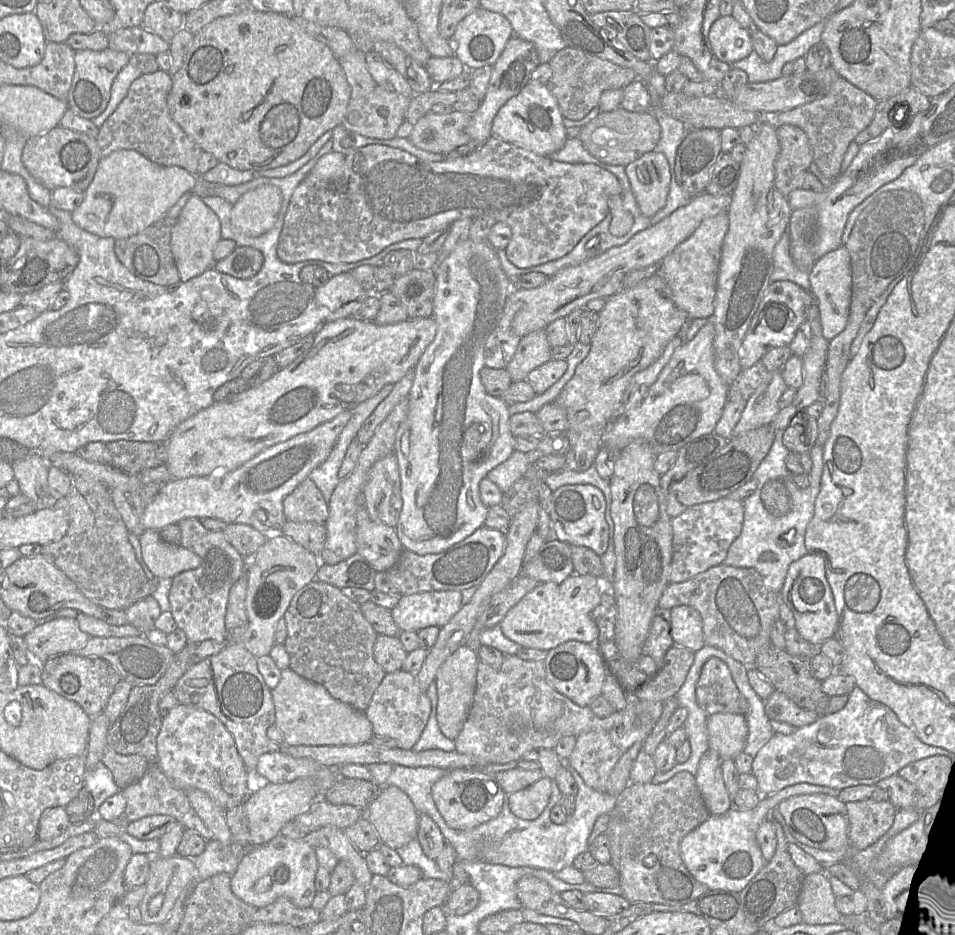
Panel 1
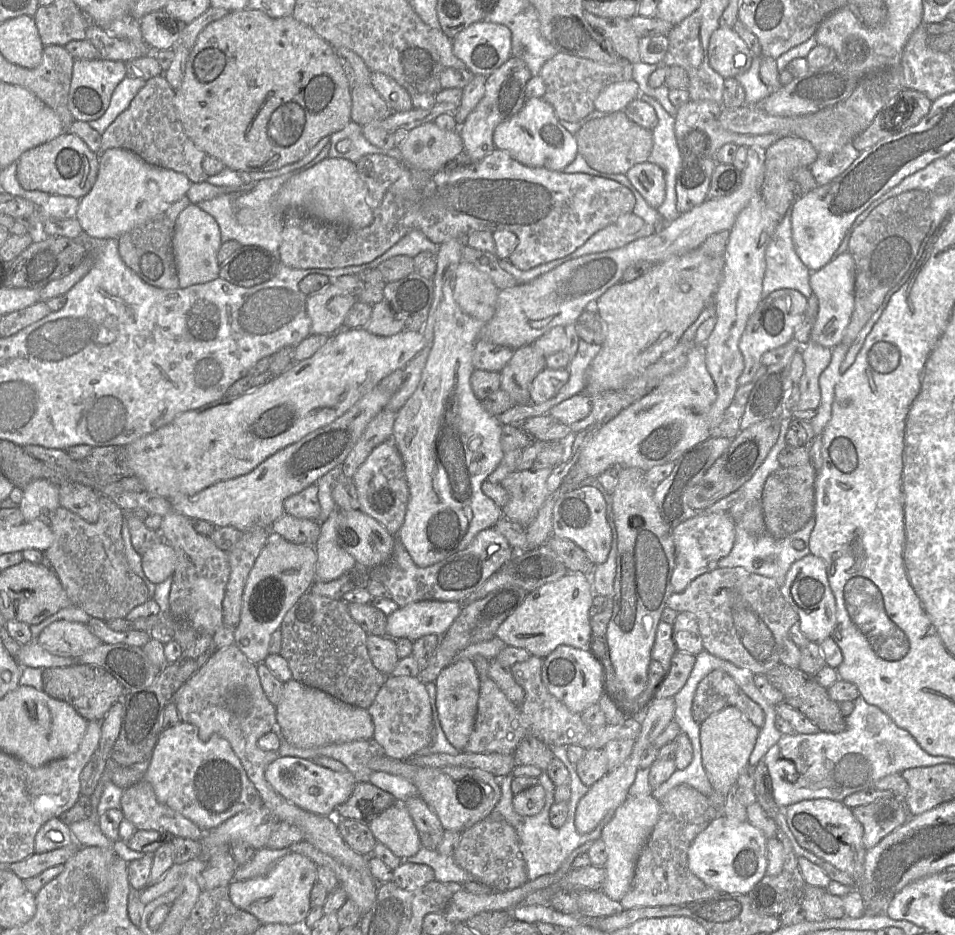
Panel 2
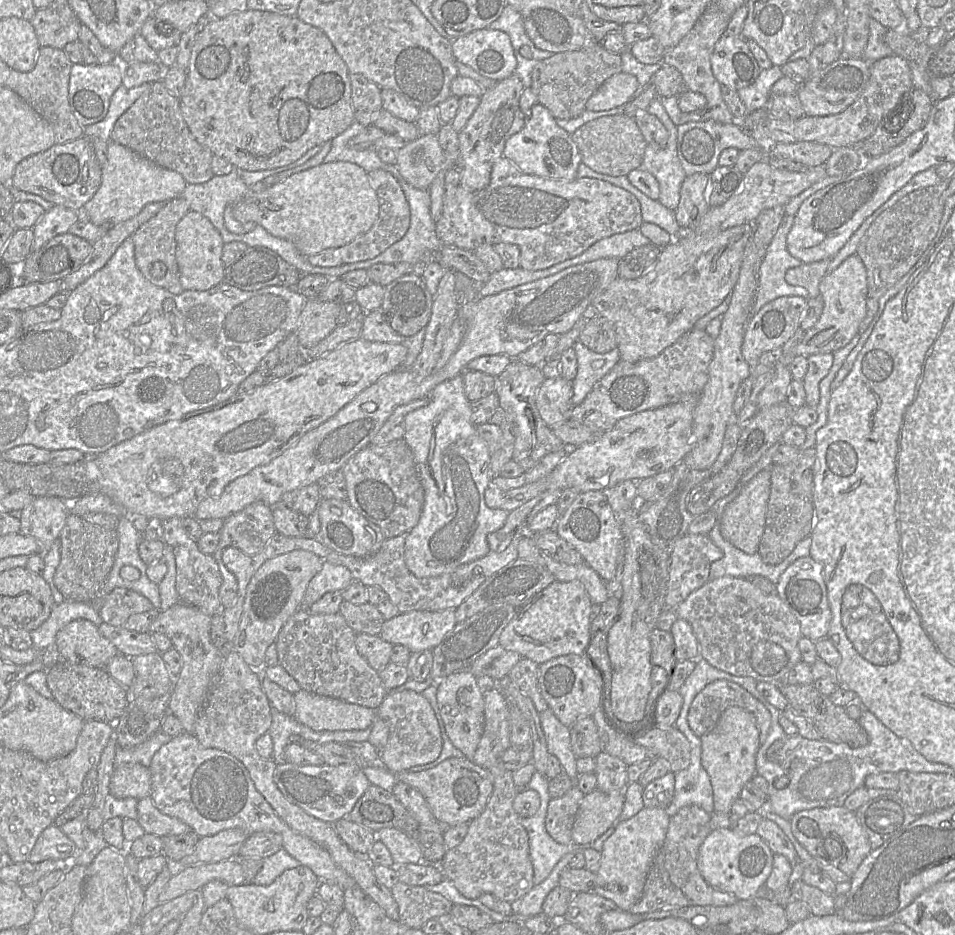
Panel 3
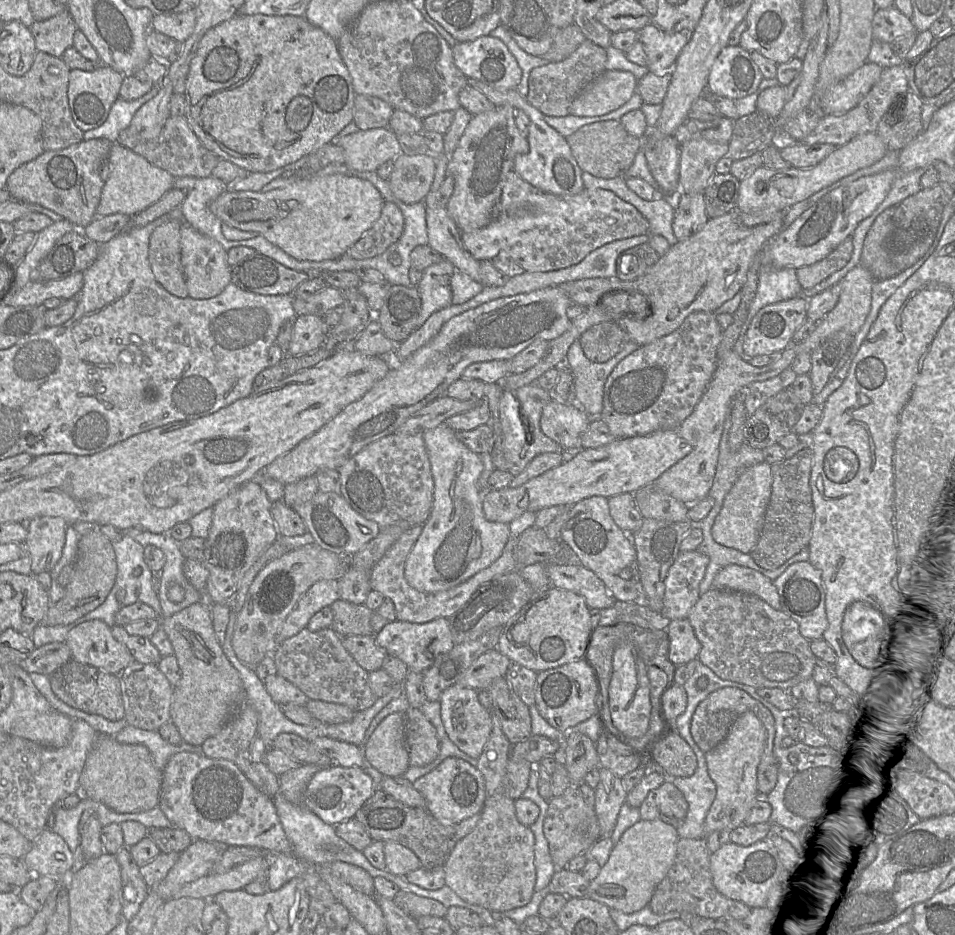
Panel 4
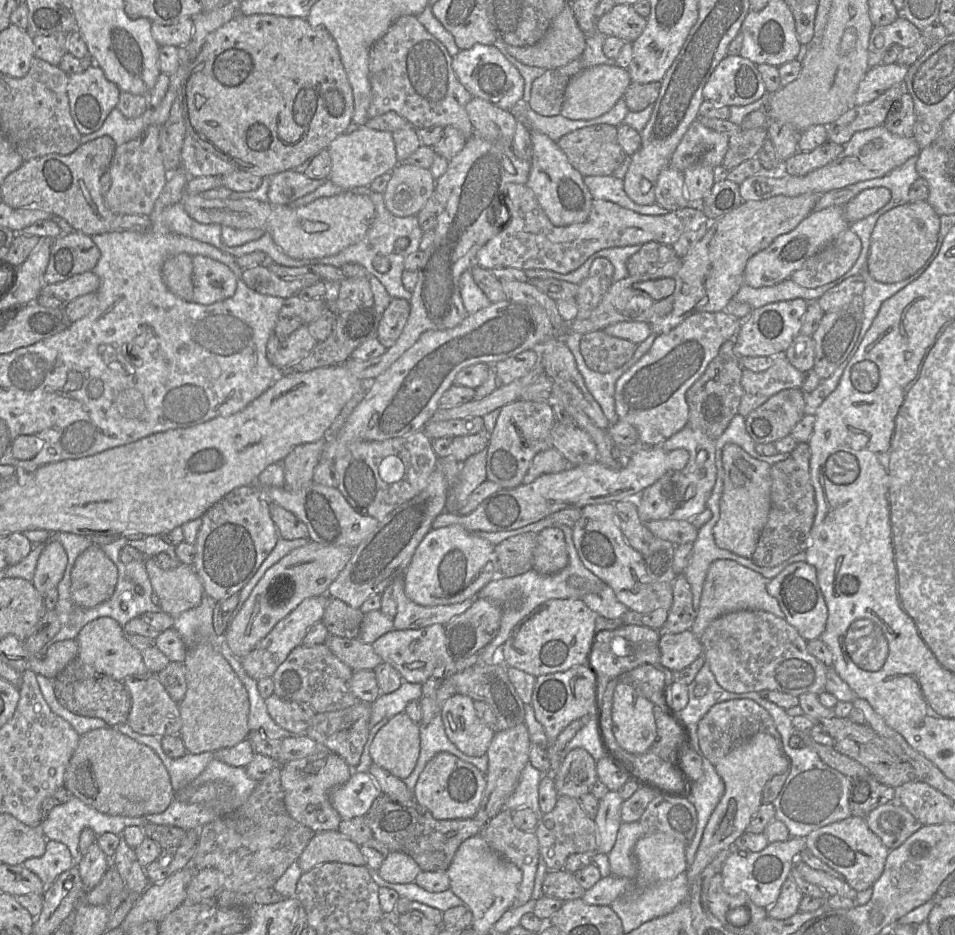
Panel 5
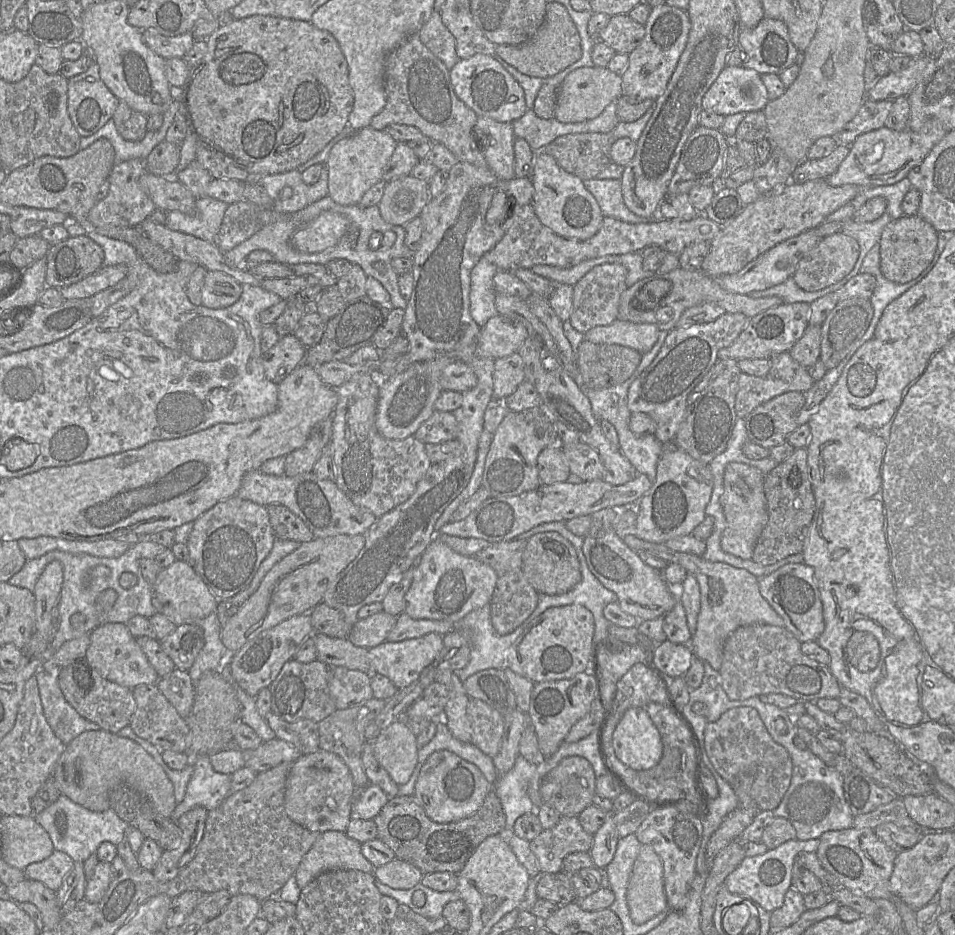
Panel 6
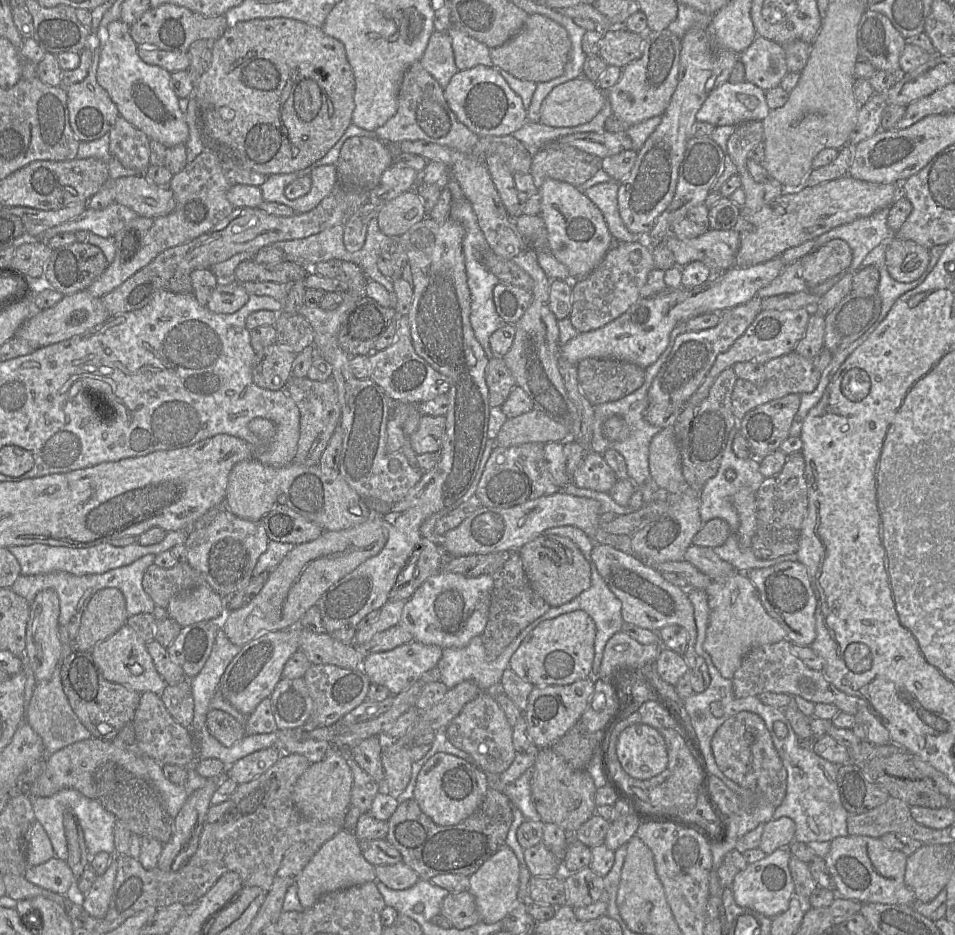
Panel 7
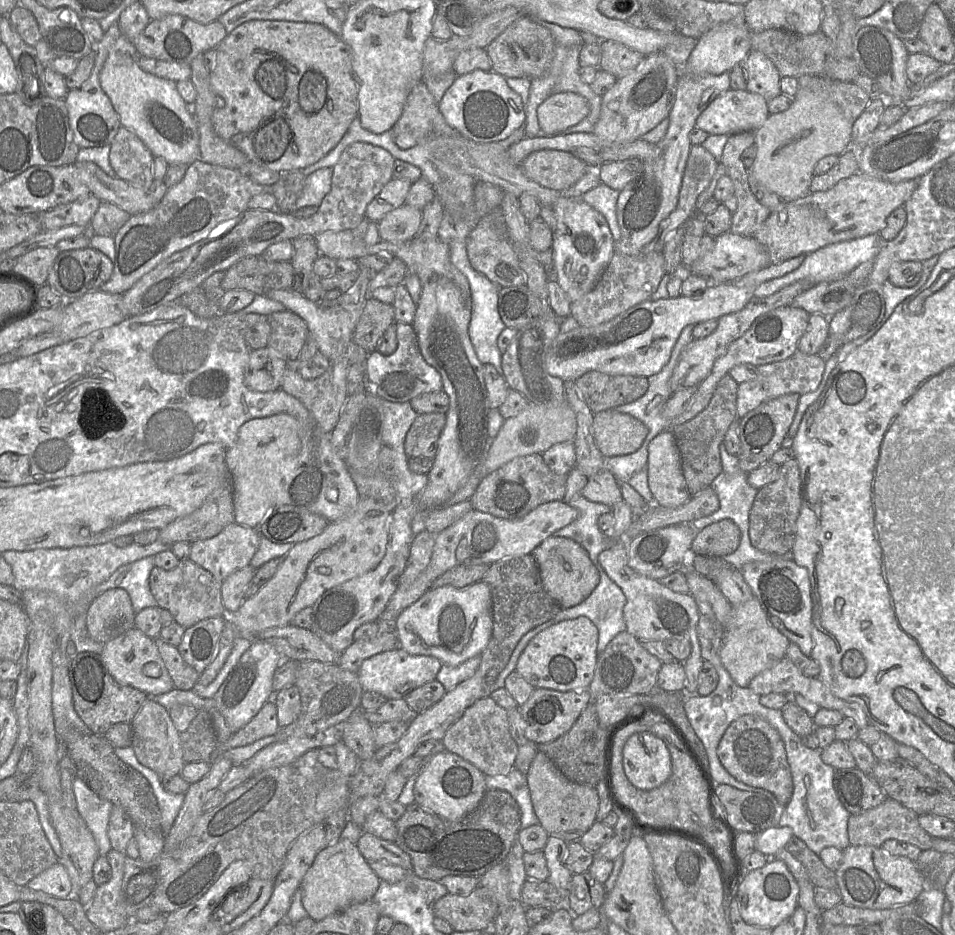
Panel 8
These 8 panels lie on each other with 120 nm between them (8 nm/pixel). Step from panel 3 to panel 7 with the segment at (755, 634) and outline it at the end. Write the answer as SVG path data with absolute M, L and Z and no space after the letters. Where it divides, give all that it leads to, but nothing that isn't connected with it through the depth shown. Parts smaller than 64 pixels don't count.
M789 639L773 644L765 644L751 649L742 659L740 667L733 678L733 693L738 699L749 696L759 696L764 692L800 696L813 703L832 704L840 711L856 715L859 709L859 698L848 695L837 689L824 676L823 672L808 668L791 651L792 642Z

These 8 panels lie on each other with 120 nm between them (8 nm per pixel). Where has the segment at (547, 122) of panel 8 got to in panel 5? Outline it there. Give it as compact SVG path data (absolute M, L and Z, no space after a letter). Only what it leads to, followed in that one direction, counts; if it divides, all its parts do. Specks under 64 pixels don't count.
M615 64L586 67L569 80L564 92L560 115L570 120L597 118L608 112L623 97L631 82L628 70Z

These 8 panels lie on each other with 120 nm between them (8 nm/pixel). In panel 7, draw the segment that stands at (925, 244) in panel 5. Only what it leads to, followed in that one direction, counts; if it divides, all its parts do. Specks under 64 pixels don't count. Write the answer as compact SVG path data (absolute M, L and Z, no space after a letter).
M896 237L885 243L886 268L894 280L909 283L925 272L930 261L930 249Z

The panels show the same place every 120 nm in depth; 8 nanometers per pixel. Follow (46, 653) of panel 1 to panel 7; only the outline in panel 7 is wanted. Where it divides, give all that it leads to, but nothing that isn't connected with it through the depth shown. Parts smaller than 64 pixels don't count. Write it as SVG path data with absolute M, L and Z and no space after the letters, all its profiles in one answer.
M124 625L107 639L97 643L91 654L100 667L104 678L138 693L153 692L161 695L167 686L157 672L146 642L128 625Z

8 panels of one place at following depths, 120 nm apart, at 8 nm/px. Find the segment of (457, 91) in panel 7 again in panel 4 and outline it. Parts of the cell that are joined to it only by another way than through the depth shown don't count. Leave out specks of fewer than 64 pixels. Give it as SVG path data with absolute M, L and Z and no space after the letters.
M491 35L452 47L455 65L467 77L500 90L515 89L522 71L507 46Z

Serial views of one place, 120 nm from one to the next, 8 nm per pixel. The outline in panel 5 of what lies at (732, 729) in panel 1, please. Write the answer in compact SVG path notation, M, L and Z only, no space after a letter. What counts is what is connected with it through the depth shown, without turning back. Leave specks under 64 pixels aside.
M757 733L754 736L752 736L750 739L748 739L746 742L744 742L742 745L740 745L739 747L737 747L736 749L731 751L728 755L726 755L717 764L714 765L716 772L718 773L718 775L721 777L721 779L724 782L725 791L724 791L724 794L723 794L721 800L719 801L718 805L716 806L715 810L713 811L713 813L712 813L712 815L705 827L701 843L700 843L697 853L695 855L695 860L692 865L688 866L688 868L685 872L687 880L689 882L689 894L690 894L690 885L697 879L697 877L699 877L699 875L704 871L704 869L713 861L713 859L717 856L717 854L719 852L721 852L722 850L725 850L725 849L729 848L731 845L733 845L734 841L739 836L741 836L743 833L746 832L747 826L749 825L750 821L752 820L752 818L755 816L755 814L759 810L760 806L762 805L762 793L763 793L764 786L775 775L781 774L786 771L787 765L788 765L787 758L788 758L788 756L785 754L784 751L781 751L779 749L777 743L776 743L776 740L774 739L773 736L771 736L768 733Z

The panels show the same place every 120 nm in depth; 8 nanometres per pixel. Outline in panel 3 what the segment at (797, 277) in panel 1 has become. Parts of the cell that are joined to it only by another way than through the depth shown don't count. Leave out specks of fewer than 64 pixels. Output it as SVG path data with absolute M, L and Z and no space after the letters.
M825 178L819 180L814 183L804 191L802 191L797 196L793 197L785 206L784 206L784 215L781 220L781 223L773 236L765 255L762 258L760 269L759 269L759 282L758 288L756 291L756 297L754 299L754 306L751 311L751 316L754 316L766 303L782 297L782 296L800 296L805 299L808 299L809 293L802 286L790 285L785 280L785 274L788 269L799 267L803 264L803 262L795 257L793 257L789 251L787 250L787 235L793 225L795 216L801 206L801 204L811 195L816 193L817 191L825 188Z

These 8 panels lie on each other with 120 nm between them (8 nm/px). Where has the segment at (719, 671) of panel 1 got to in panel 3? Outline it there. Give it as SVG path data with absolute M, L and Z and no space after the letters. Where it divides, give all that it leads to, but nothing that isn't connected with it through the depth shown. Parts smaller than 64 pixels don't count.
M716 680L707 684L694 698L688 713L688 723L699 738L713 730L721 714L731 706L742 707L753 714L759 730L759 744L762 745L769 734L771 714L766 707L742 686L728 680Z

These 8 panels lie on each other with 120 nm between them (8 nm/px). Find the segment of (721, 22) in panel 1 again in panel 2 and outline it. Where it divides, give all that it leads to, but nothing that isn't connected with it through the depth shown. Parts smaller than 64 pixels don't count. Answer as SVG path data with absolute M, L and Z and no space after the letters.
M721 25L711 35L708 54L711 67L725 79L748 71L754 57L733 28Z

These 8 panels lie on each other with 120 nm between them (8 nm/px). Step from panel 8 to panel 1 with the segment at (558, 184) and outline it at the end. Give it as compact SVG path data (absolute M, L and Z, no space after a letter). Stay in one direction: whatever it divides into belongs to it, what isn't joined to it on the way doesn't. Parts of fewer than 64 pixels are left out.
M619 106L612 111L601 111L580 129L578 138L583 147L599 161L626 167L645 153L655 150L660 135L661 127L652 112L631 112Z

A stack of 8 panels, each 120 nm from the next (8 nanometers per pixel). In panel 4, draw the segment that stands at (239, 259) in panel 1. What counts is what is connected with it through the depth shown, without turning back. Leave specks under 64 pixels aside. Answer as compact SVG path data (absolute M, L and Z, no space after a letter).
M259 252L231 266L233 284L262 295L293 294L310 277L303 271L289 269Z

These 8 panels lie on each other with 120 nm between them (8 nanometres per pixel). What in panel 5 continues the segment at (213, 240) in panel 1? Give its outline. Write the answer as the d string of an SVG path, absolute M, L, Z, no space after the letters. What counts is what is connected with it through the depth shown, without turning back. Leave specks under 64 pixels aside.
M194 255L193 302L210 305L234 295L237 276L225 264L212 258Z

